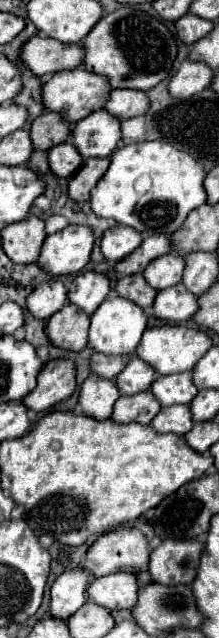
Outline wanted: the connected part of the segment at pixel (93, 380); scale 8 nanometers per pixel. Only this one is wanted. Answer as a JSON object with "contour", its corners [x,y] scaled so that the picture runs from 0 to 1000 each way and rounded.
{"contour":[[[406,588],[361,613],[361,638],[379,650],[425,657],[489,657],[516,644],[516,632],[553,622],[525,597],[452,594],[443,588]]]}

